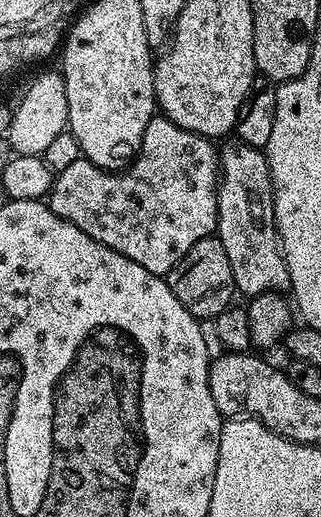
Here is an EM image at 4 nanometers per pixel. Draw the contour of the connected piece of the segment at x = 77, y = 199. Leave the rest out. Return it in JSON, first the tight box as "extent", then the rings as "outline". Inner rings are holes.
{"extent":[47,114,219,278],"outline":[[[160,114],[154,115],[153,119],[147,122],[147,130],[143,134],[141,149],[137,151],[136,156],[133,157],[128,168],[120,172],[104,172],[101,168],[95,167],[90,160],[82,158],[71,162],[71,166],[67,166],[67,170],[56,173],[53,188],[47,197],[49,209],[59,218],[63,218],[67,222],[79,226],[79,230],[83,230],[83,234],[95,238],[95,242],[99,242],[103,246],[107,246],[111,250],[115,250],[119,254],[131,258],[131,262],[139,262],[139,266],[143,266],[143,270],[147,270],[151,274],[162,278],[168,277],[169,272],[179,262],[179,258],[183,258],[183,254],[187,254],[187,250],[191,250],[191,246],[195,246],[195,242],[214,235],[217,231],[219,152],[216,147],[213,149],[213,144],[214,141],[210,137],[200,136],[191,130],[183,130],[179,126],[172,124],[166,116]]]}

